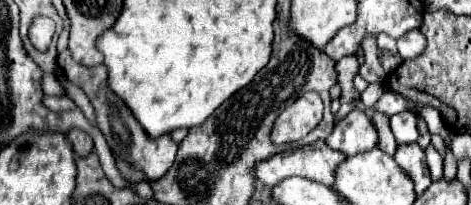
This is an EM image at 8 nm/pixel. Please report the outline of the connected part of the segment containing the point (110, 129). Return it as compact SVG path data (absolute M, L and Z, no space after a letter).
M59 53L57 55L57 65L63 69L65 77L69 81L73 81L75 85L79 85L85 91L85 95L91 99L91 103L95 107L95 115L97 115L97 125L103 131L103 135L105 135L109 147L113 149L113 153L119 155L121 159L129 161L131 165L139 167L149 179L163 177L163 173L167 173L167 169L175 161L177 143L171 139L169 133L163 133L159 137L149 137L147 135L147 131L139 125L139 121L131 113L131 109L123 103L123 99L119 99L109 89L109 83L107 83L107 67L105 65L99 65L99 67L79 65L77 61L73 61L71 53Z

